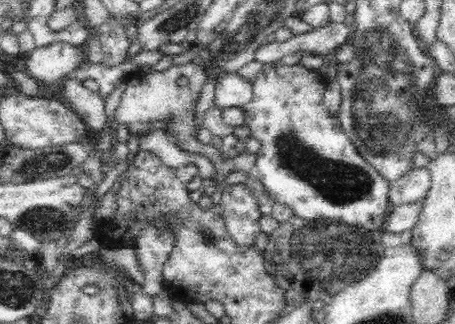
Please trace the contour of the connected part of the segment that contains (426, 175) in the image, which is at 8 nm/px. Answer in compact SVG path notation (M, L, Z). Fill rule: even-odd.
M430 167L414 168L396 182L389 183L386 206L394 208L402 205L420 204L431 187Z

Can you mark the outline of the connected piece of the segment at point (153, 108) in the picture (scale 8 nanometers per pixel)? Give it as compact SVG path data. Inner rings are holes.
M191 61L182 65L170 65L169 68L161 72L144 73L139 71L137 74L127 76L125 82L127 82L127 86L120 96L120 104L114 110L116 121L121 124L129 124L135 129L158 129L165 130L166 133L174 132L178 136L168 136L168 140L172 144L176 144L178 148L186 150L188 154L204 156L206 160L210 160L216 169L215 177L218 180L222 180L230 170L253 169L254 154L237 151L236 154L228 156L222 150L222 145L216 146L212 140L208 140L208 144L204 140L200 140L198 130L196 130L196 112L198 112L198 102L200 102L200 95L205 85L205 73L198 65ZM178 78L187 78L189 85L186 88L180 88L176 83Z

